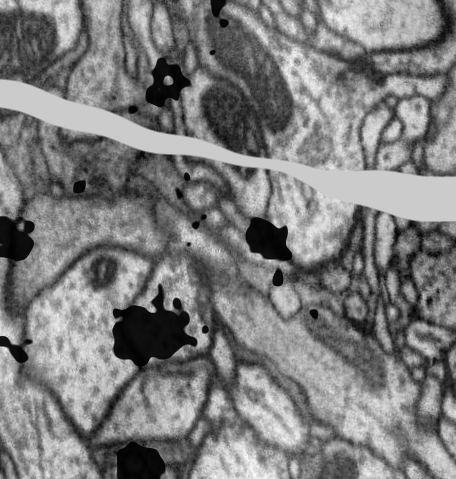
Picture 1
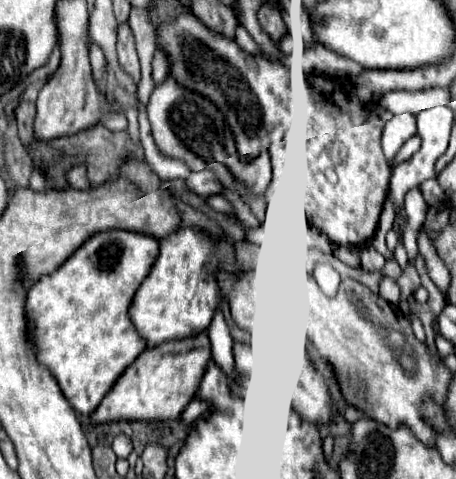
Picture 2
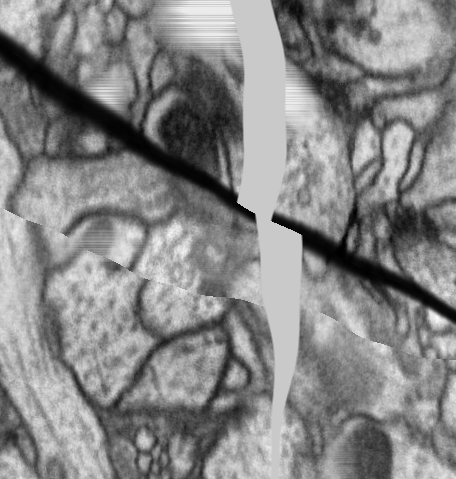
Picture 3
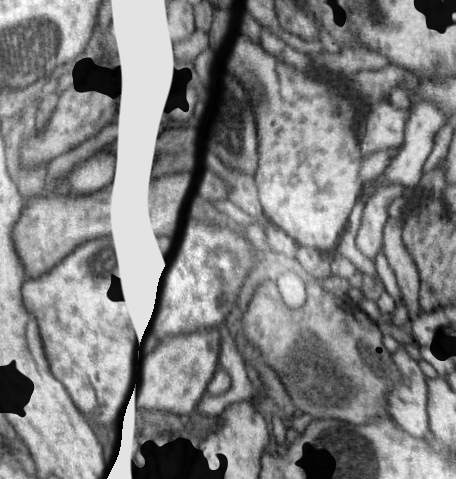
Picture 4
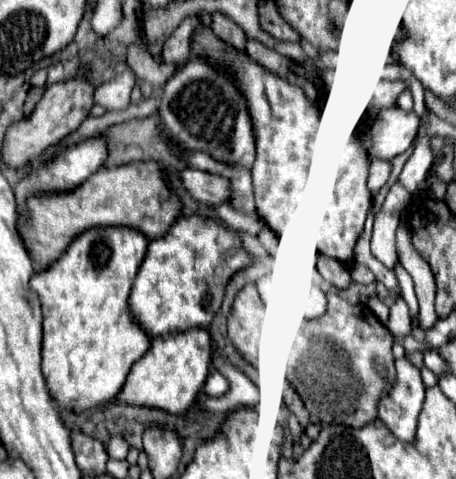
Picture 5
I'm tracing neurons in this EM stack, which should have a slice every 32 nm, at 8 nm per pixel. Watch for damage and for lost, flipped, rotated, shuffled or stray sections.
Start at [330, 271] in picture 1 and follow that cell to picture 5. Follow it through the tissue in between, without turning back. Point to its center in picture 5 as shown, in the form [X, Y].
[361, 274]

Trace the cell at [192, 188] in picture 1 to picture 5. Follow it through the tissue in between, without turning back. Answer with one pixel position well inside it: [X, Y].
[210, 189]

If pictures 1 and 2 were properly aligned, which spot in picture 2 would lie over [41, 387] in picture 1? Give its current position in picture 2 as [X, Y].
[38, 370]

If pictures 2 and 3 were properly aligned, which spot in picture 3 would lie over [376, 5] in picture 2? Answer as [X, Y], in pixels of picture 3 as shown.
[372, 6]

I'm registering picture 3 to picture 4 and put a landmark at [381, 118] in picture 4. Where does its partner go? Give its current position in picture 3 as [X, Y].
[364, 133]

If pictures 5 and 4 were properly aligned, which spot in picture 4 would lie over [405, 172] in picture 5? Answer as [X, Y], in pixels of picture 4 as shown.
[400, 166]

